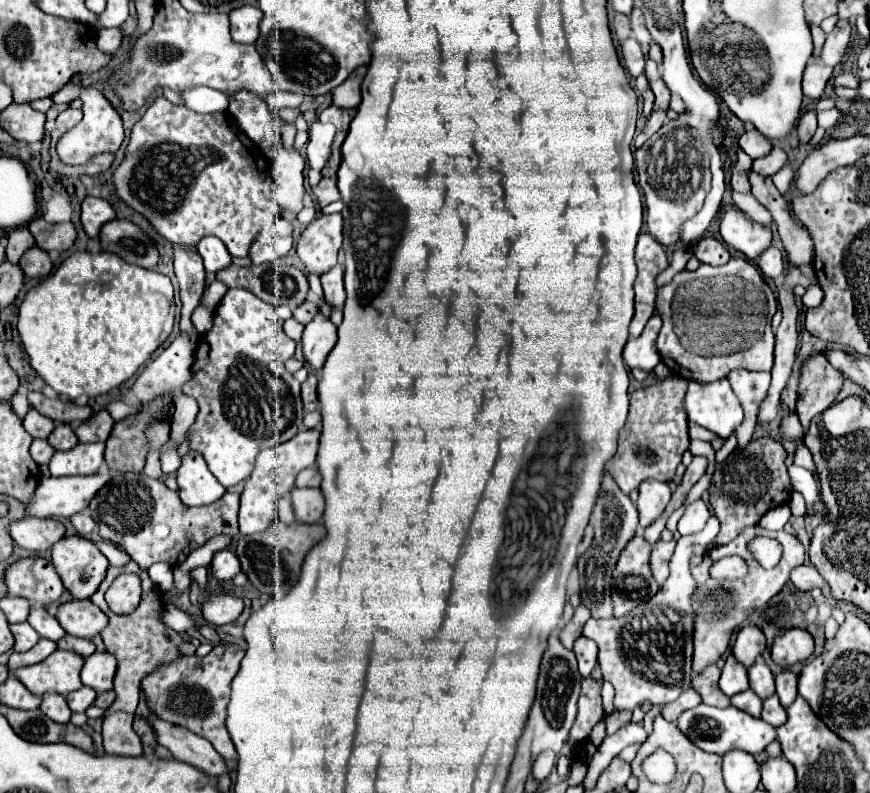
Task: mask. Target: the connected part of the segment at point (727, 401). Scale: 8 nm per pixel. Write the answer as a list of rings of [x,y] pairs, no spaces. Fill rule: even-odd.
[[[727,378],[709,384],[689,382],[685,408],[691,422],[701,424],[721,438],[729,438],[743,422],[741,402],[735,398]]]

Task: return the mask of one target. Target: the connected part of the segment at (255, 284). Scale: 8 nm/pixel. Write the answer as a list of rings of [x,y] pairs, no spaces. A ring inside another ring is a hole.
[[[261,264],[261,266],[249,266],[249,268],[239,268],[239,266],[229,266],[227,270],[221,270],[217,274],[217,280],[221,280],[227,288],[245,288],[249,292],[253,292],[257,298],[273,304],[273,306],[281,306],[287,304],[291,310],[297,308],[299,304],[305,302],[307,290],[309,290],[309,282],[307,276],[293,268],[293,266],[285,266],[285,264]]]

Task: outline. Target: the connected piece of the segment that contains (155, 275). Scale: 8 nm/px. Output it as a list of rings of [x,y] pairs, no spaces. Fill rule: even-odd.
[[[75,252],[71,254],[57,270],[55,274],[51,274],[47,280],[43,280],[39,286],[31,288],[19,308],[19,336],[23,342],[25,352],[31,358],[31,366],[33,370],[57,392],[63,396],[69,396],[71,400],[75,400],[77,396],[85,394],[89,398],[107,394],[109,390],[121,386],[125,380],[129,380],[147,360],[149,356],[167,340],[167,336],[173,332],[173,324],[175,324],[175,302],[173,302],[173,286],[171,280],[155,270],[147,270],[135,264],[127,264],[123,262],[123,258],[115,256],[115,254],[107,254],[107,252],[99,252],[99,254],[91,254],[91,252]]]

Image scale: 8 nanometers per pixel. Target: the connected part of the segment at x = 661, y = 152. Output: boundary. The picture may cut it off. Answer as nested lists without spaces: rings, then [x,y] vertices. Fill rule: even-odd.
[[[669,120],[659,130],[665,136],[663,144],[647,144],[635,150],[635,168],[639,174],[639,184],[645,192],[647,202],[647,228],[649,234],[663,246],[673,246],[679,242],[681,226],[693,218],[701,208],[707,192],[711,190],[711,170],[709,152],[699,144],[693,128],[683,126],[681,120]]]

